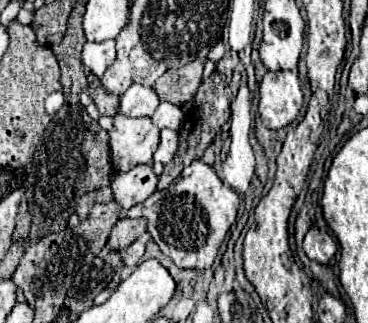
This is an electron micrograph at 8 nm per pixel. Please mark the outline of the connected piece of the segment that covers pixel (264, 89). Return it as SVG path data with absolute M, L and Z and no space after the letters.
M290 70L266 72L258 86L258 94L258 112L262 124L272 130L280 130L296 120L304 104L300 78Z

